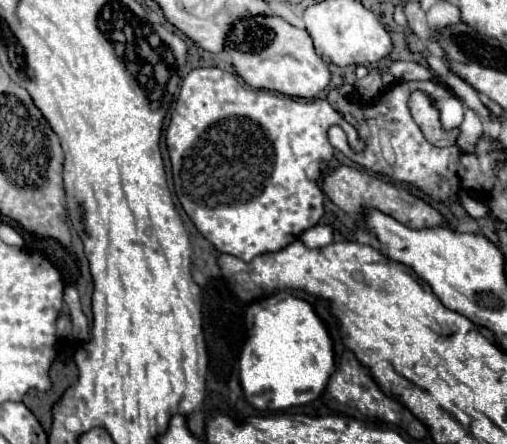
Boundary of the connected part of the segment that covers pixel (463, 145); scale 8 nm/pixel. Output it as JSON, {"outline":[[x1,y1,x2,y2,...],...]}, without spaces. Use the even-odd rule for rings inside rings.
{"outline":[[467,111,465,113,465,121,459,127,459,135,457,135,457,147,463,153,473,153,475,151,475,143,483,137,485,129,483,129,483,121,477,117,477,113]]}

